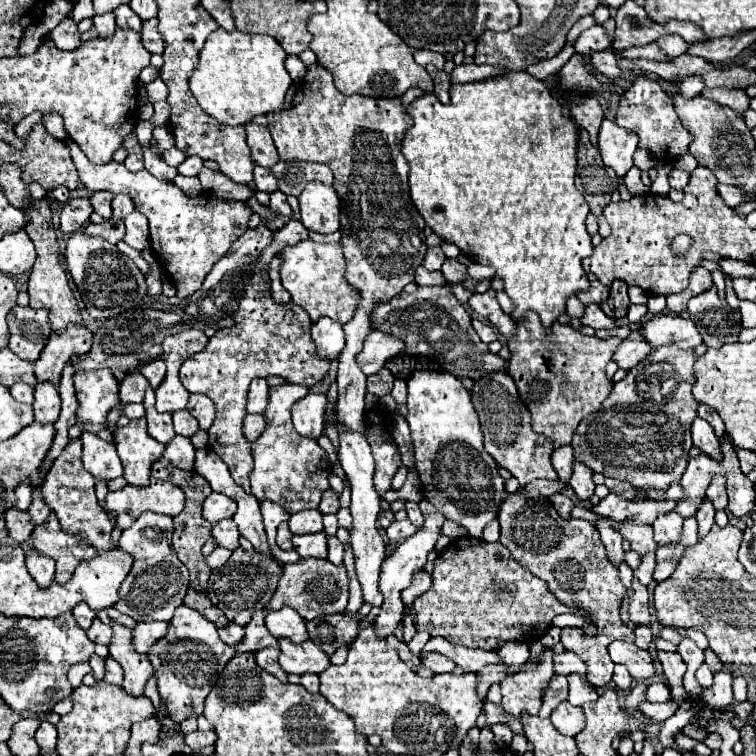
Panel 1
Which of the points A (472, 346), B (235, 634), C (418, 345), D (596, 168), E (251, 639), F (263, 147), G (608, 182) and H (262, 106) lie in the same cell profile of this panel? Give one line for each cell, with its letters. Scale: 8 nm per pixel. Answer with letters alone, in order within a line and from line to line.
A C
B
D G
E
F
H

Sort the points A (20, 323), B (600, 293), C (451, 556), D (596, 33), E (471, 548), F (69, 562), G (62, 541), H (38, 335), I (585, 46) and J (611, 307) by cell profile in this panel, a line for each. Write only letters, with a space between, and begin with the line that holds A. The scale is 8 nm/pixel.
A H
B
C E
D I
F G
J

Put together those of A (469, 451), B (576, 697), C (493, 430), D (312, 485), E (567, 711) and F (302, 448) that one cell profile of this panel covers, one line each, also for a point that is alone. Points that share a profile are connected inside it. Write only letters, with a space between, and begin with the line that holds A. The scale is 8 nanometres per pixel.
A
B
C
D F
E

